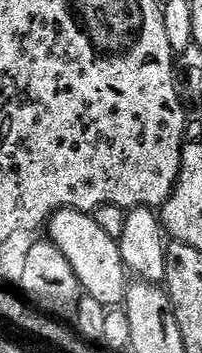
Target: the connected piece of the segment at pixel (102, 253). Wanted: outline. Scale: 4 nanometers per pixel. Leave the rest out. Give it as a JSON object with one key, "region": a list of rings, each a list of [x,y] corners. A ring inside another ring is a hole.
{"region":[[[61,209],[49,218],[47,232],[49,232],[49,235],[47,235],[48,240],[66,257],[68,263],[74,269],[80,288],[88,296],[94,297],[101,301],[104,306],[109,307],[112,306],[113,289],[117,292],[117,295],[124,294],[127,288],[127,280],[125,281],[127,270],[121,258],[120,244],[113,241],[111,235],[107,235],[107,231],[103,231],[103,227],[99,227],[99,223],[88,212],[79,209]]]}

